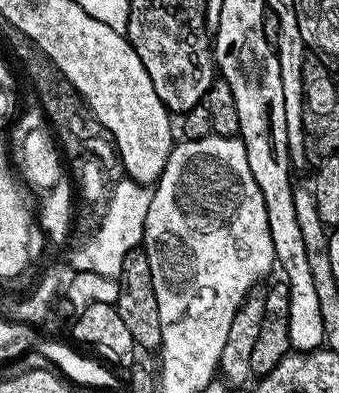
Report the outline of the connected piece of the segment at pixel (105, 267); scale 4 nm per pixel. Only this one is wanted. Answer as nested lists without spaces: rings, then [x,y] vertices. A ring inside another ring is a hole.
[[[130,179],[117,183],[111,196],[109,207],[101,215],[103,221],[99,230],[71,257],[72,270],[81,273],[96,273],[106,277],[118,278],[125,263],[125,255],[136,252],[143,243],[145,215],[149,215],[149,203],[152,190],[145,185],[138,185]]]

